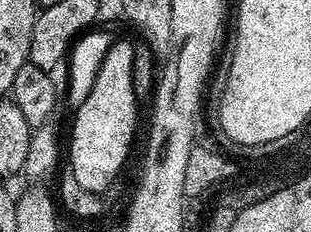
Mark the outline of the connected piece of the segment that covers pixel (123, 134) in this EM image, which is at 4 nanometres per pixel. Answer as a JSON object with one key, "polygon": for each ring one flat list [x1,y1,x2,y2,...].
{"polygon":[[118,38,107,49,99,73,95,73,95,85,91,93,77,108,73,119,73,136,69,139,67,167,83,187,96,193,104,193,121,171,129,146,133,143,133,130,137,127,139,104,135,97,133,70,135,69,134,44]]}

